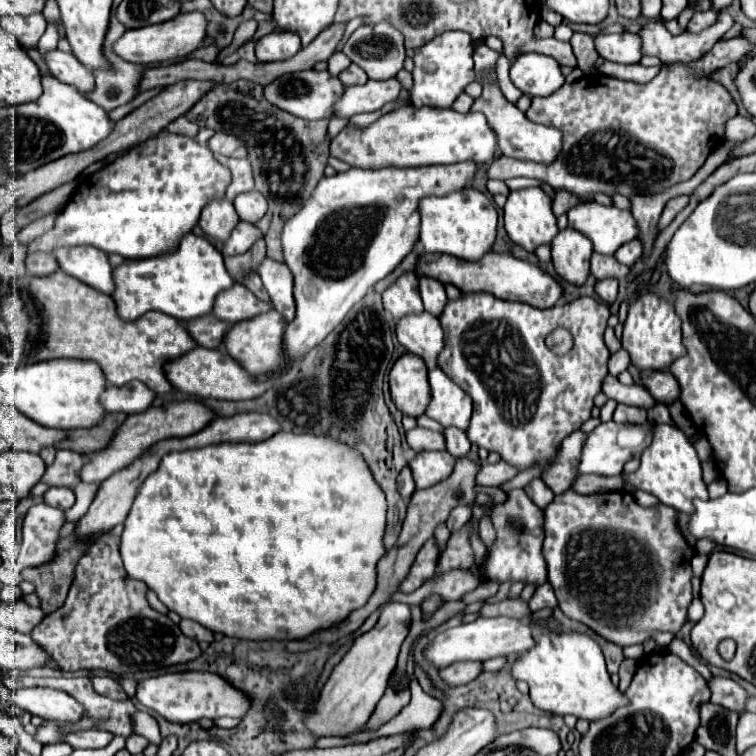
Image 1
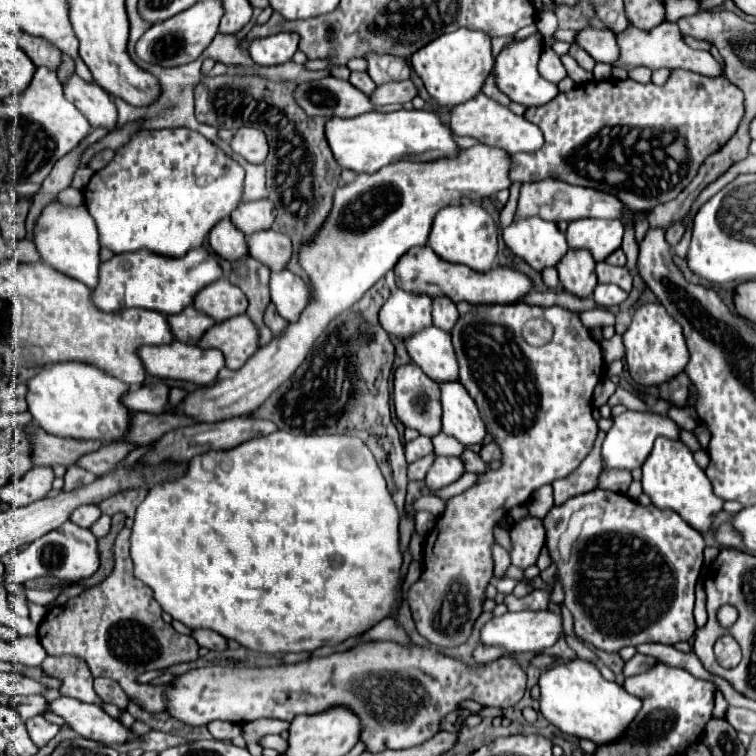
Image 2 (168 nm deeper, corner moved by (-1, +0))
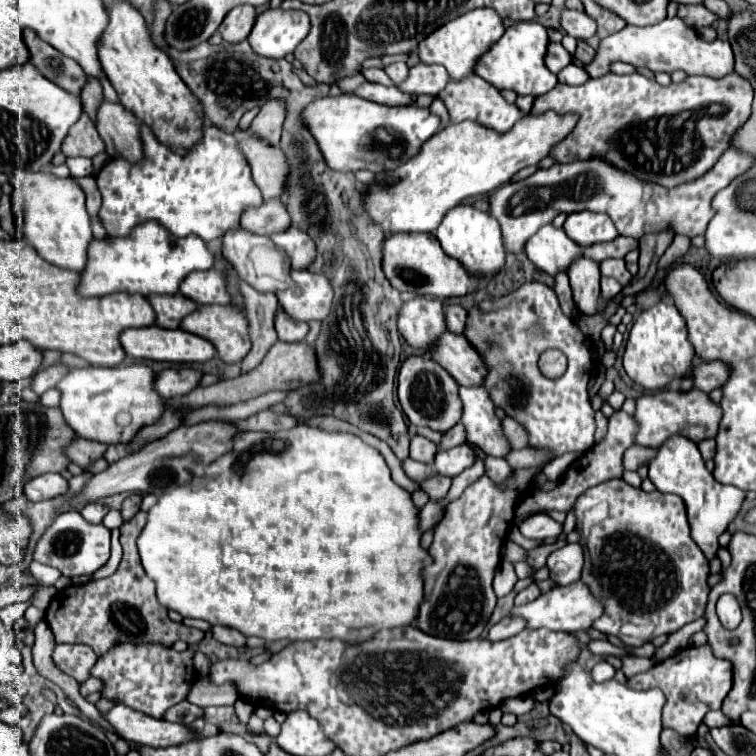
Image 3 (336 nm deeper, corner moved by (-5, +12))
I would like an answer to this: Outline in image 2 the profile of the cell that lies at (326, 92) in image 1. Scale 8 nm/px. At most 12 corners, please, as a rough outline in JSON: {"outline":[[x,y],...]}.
{"outline":[[336,76],[302,82],[296,104],[312,118],[354,118],[374,108]]}

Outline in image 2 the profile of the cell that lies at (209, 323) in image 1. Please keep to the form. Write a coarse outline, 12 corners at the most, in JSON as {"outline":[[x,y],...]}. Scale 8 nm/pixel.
{"outline":[[190,306],[168,316],[178,342],[198,344],[216,322]]}

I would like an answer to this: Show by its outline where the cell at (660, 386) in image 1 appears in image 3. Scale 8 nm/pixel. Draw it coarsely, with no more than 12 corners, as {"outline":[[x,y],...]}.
{"outline":[[698,362],[694,386],[704,392],[722,388],[730,378],[726,362]]}

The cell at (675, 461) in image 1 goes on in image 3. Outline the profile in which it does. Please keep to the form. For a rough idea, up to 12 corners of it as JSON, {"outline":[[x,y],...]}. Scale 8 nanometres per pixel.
{"outline":[[672,436],[648,464],[678,494],[692,540],[712,560],[746,492],[716,482],[698,446]]}

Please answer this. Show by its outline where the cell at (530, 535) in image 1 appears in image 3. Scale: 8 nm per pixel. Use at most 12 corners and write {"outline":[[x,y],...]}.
{"outline":[[548,514],[528,516],[518,530],[526,538],[558,538],[562,524]]}

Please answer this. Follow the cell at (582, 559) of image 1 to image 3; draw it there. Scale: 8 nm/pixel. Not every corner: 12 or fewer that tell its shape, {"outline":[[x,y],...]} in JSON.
{"outline":[[618,478],[582,576],[618,636],[672,634],[704,614],[710,566],[684,502]]}

